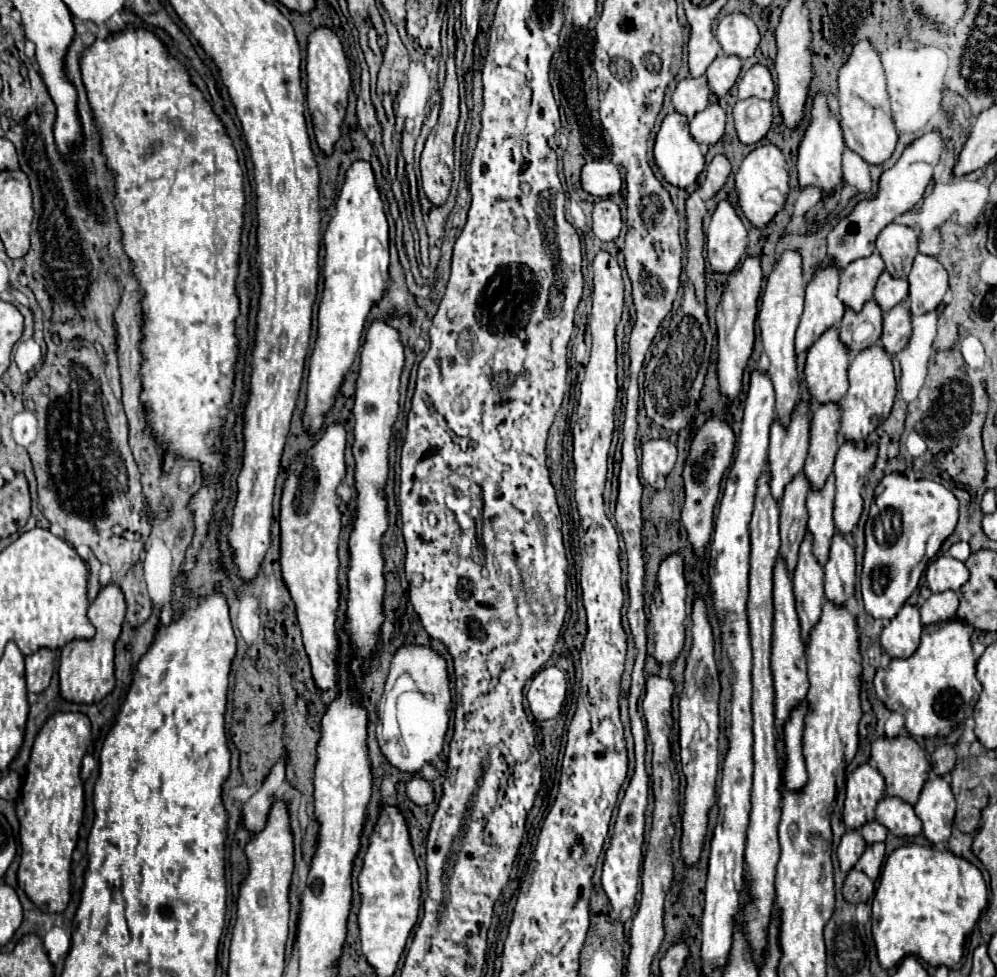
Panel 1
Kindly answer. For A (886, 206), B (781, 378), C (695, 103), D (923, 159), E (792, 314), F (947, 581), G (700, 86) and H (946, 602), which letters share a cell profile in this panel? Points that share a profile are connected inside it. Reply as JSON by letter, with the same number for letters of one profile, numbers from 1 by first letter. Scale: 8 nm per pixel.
{"A":1,"B":2,"C":3,"D":1,"E":2,"F":4,"G":3,"H":5}

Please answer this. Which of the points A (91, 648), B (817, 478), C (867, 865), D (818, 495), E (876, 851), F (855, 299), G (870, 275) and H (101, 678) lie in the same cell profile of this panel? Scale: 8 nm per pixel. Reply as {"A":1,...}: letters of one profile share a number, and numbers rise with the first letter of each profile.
{"A":1,"B":2,"C":3,"D":4,"E":3,"F":5,"G":5,"H":1}

